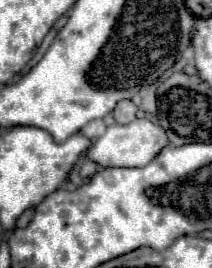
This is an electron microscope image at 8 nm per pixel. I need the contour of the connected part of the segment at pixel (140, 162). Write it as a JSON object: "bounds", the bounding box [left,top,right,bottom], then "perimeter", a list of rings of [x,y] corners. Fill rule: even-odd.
{"bounds":[86,118,168,168],"perimeter":[[[136,118],[124,126],[120,124],[108,126],[106,132],[96,142],[92,142],[92,146],[86,152],[86,158],[104,168],[132,168],[132,166],[140,168],[146,166],[166,144],[168,138],[158,124],[154,124],[148,118]]]}

